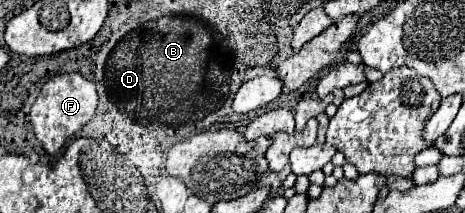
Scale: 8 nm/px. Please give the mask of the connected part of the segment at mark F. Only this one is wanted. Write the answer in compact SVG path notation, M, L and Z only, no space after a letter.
M78 72L76 74L58 74L58 76L50 78L42 86L42 90L32 106L32 112L30 112L30 122L34 126L34 134L42 142L44 150L52 156L58 154L60 148L64 146L64 142L94 116L96 104L98 104L96 86L94 86L94 82L86 80L82 74L78 74Z

